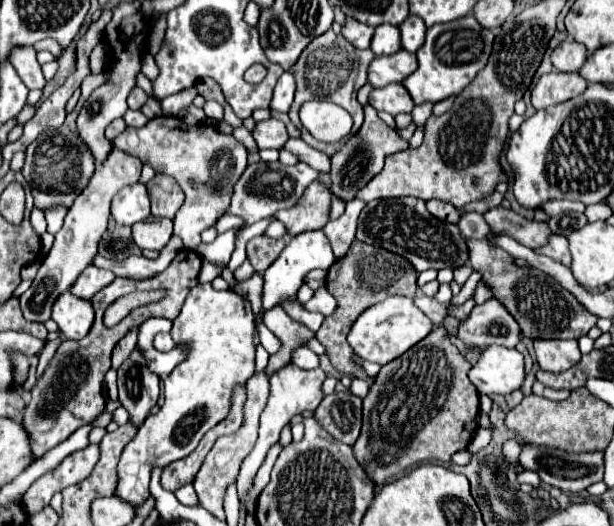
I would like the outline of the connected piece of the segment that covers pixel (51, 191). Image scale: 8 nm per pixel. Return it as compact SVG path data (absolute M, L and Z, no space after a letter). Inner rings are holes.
M78 108L66 116L66 122L54 130L46 130L36 138L36 144L32 142L26 150L26 164L22 168L24 178L32 186L34 206L40 210L48 210L54 206L68 206L76 200L78 192L84 190L88 180L94 174L94 156L86 148L84 140L78 136L76 130L76 114Z

